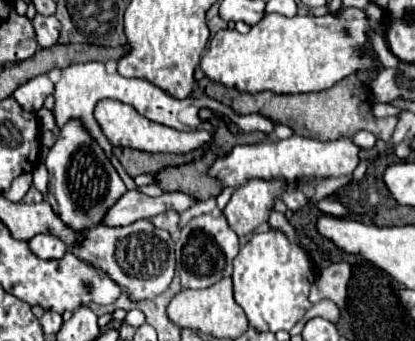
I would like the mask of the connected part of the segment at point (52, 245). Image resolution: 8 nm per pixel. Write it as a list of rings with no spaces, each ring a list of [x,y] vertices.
[[[41,232],[29,240],[29,248],[39,256],[39,258],[61,258],[65,254],[65,244],[57,240],[51,232]]]

